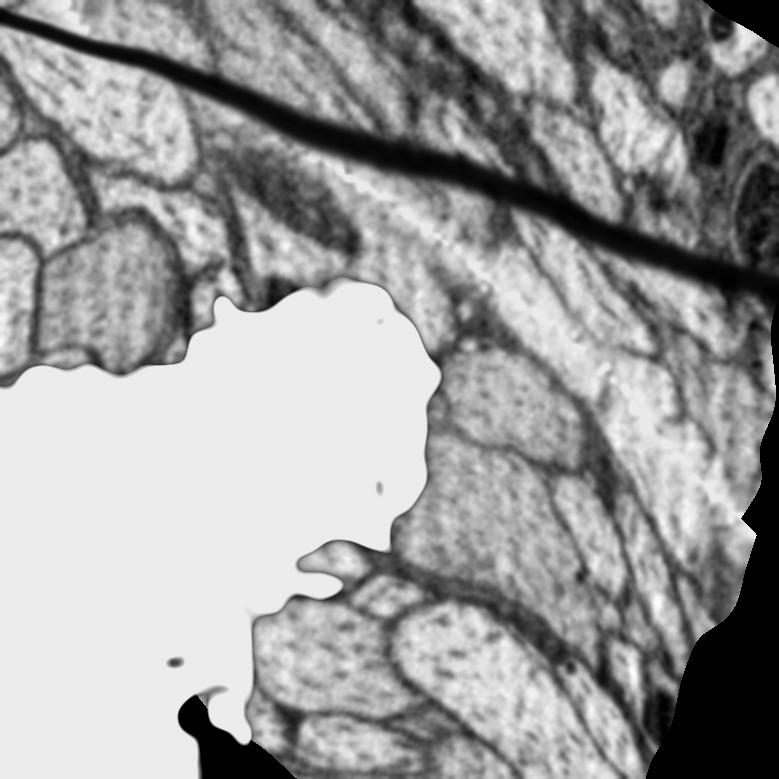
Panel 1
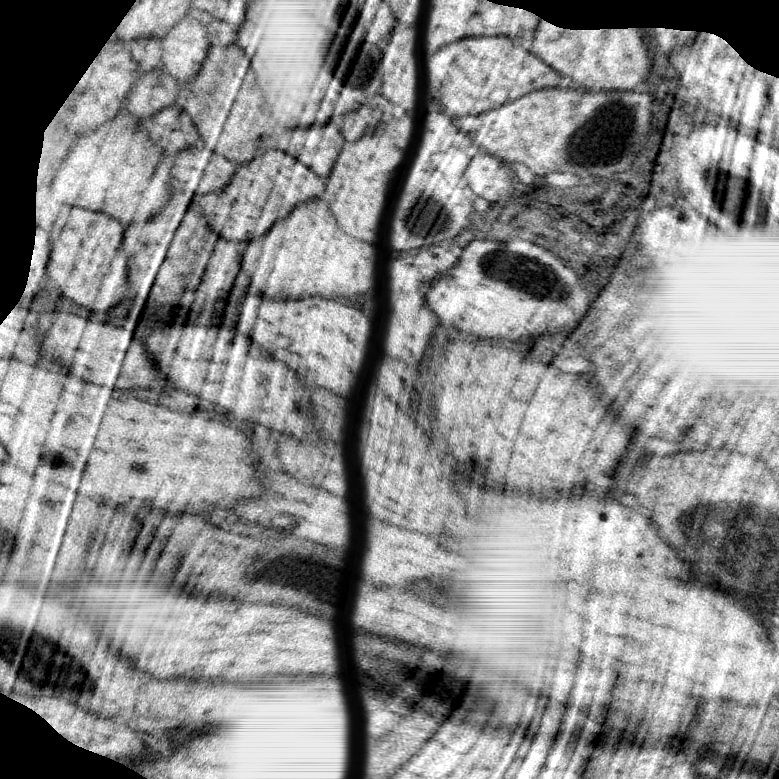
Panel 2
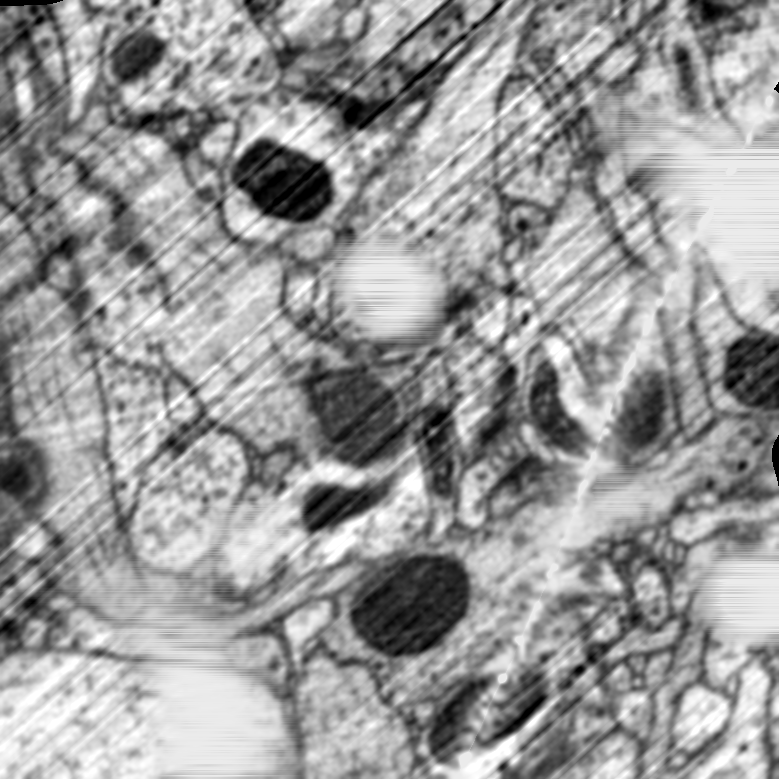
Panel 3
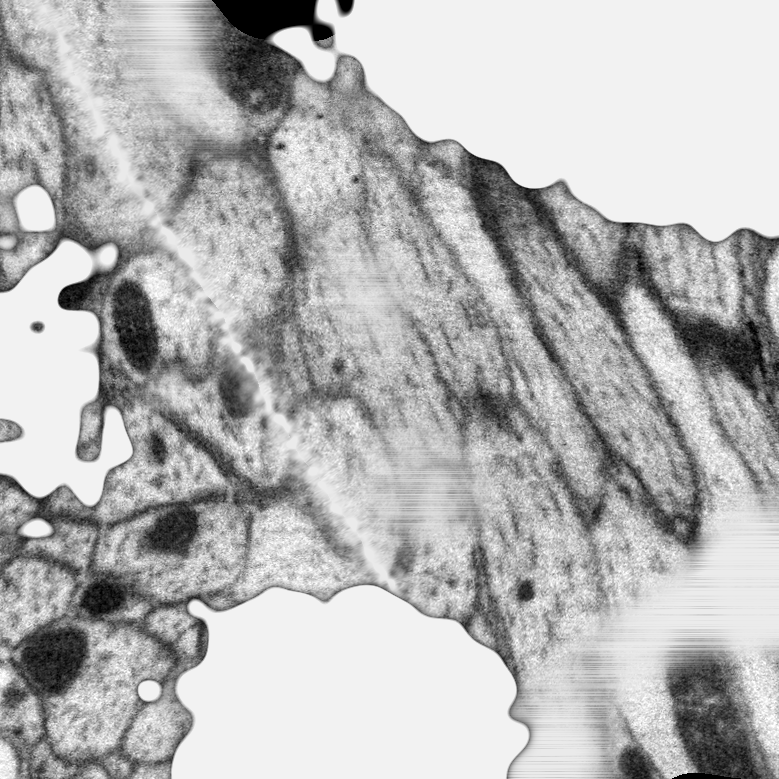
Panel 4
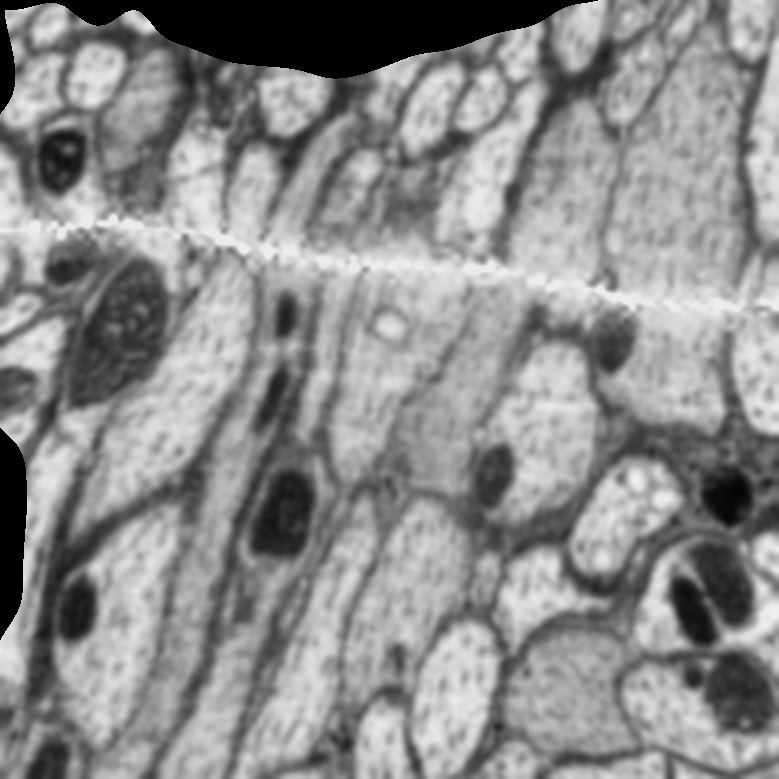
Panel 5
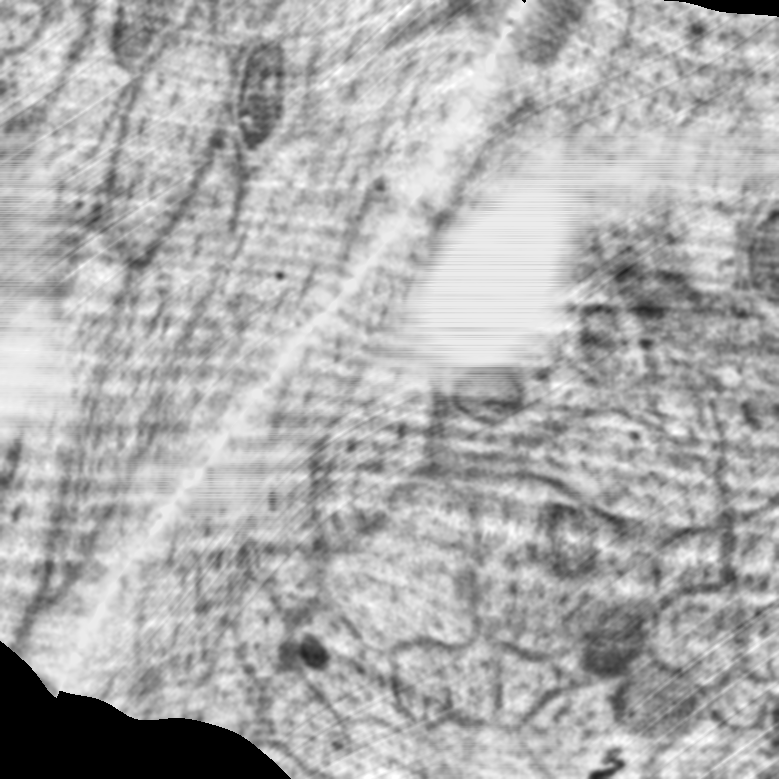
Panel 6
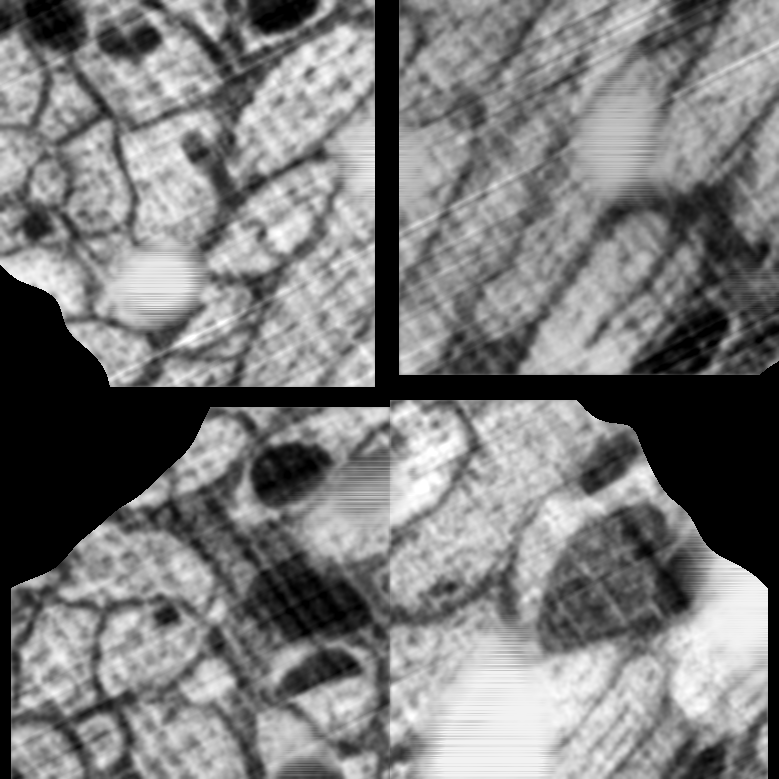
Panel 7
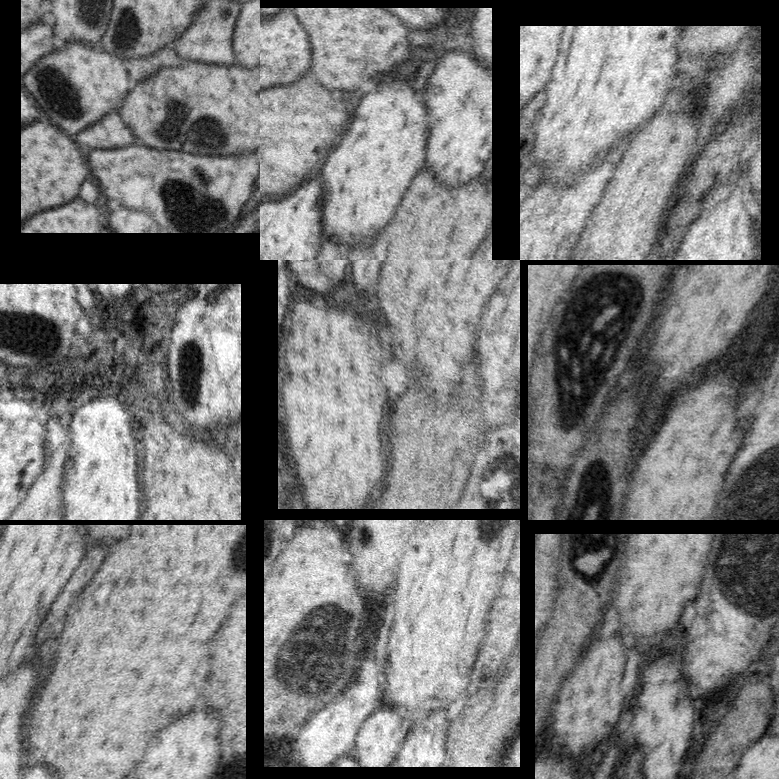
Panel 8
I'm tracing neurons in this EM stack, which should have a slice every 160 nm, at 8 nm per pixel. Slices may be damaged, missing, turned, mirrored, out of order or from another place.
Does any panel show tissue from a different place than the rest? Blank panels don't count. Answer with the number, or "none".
3

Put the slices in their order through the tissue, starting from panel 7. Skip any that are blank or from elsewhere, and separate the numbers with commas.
7, 6, 4, 2, 8, 5, 1

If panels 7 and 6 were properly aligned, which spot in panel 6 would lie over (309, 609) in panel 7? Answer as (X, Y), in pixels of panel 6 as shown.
(656, 300)

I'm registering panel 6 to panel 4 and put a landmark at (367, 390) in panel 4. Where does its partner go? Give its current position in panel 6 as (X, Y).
(362, 362)

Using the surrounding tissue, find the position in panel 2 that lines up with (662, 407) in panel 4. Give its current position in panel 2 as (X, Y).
(214, 675)

